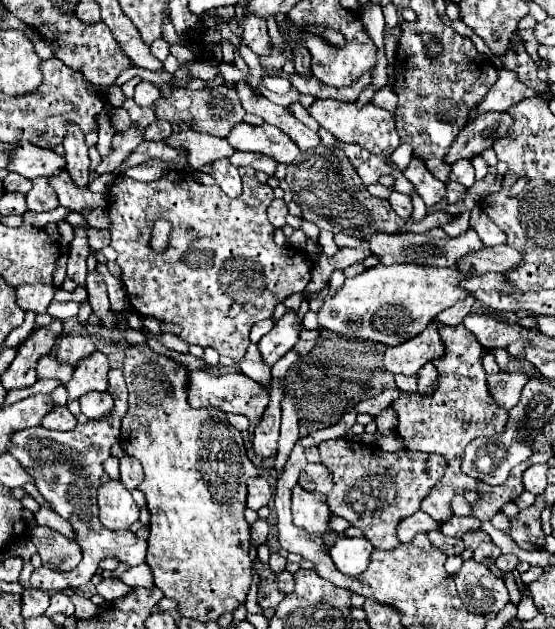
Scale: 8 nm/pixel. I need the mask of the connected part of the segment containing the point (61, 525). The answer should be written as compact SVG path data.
M40 505L40 509L34 513L34 519L36 519L38 525L46 525L46 527L52 527L52 529L60 531L60 533L66 535L66 537L74 537L72 527L68 525L68 521L62 519L60 515L56 515L56 513L54 513L52 509L48 509L48 507L42 507L42 505Z

